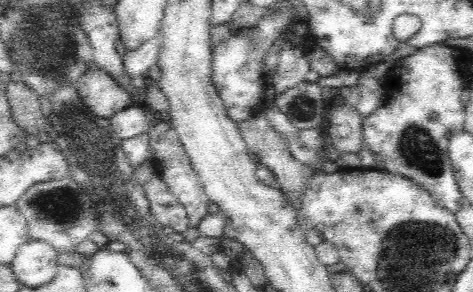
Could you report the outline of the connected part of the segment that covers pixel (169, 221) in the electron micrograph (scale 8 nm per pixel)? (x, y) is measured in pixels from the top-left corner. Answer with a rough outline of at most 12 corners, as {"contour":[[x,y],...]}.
{"contour":[[157,173],[144,185],[150,213],[175,232],[189,227],[187,210]]}

